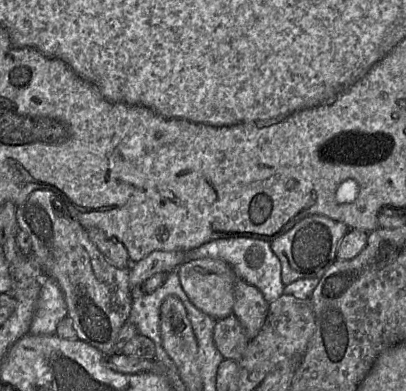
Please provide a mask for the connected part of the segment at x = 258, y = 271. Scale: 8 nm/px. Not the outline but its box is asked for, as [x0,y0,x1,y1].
[184,237,284,303]

